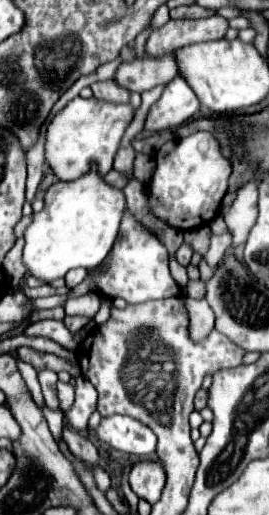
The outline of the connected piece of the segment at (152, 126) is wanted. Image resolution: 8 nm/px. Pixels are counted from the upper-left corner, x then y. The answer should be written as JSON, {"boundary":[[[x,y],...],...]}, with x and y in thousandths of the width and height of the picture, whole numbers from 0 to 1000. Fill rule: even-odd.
{"boundary":[[[651,150],[636,161],[613,165],[599,192],[554,216],[539,250],[546,254],[651,250],[688,235],[703,235],[740,212],[747,204],[717,173],[695,165],[680,150]]]}

